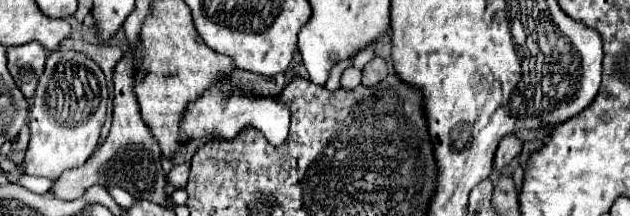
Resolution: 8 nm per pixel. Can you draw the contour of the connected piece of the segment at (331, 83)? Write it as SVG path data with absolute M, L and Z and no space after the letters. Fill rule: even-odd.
M342 61L342 63L338 63L332 71L330 71L330 77L328 77L328 81L326 81L326 85L324 87L328 87L328 89L338 89L340 87L340 75L342 75L342 71L346 69L346 67L350 67L352 65L352 61Z

